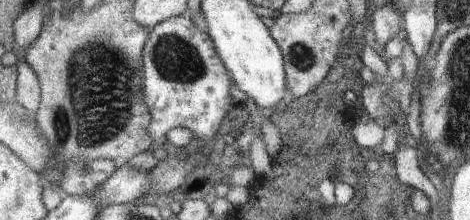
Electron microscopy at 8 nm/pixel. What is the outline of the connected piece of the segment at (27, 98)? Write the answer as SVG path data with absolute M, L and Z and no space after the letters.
M22 60L19 65L19 85L17 96L25 108L28 108L35 115L41 110L43 100L43 89L39 73L30 65L30 62Z

